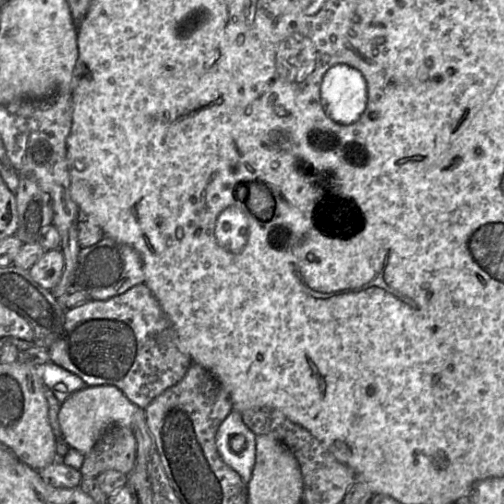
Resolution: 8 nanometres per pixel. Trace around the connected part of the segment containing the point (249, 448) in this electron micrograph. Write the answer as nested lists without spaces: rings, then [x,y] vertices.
[[[233,410],[221,423],[216,434],[216,447],[222,460],[236,471],[247,485],[256,460],[256,435],[246,426],[242,414]]]

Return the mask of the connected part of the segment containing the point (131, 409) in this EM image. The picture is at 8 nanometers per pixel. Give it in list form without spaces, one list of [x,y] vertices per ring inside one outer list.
[[[99,385],[86,386],[73,393],[64,403],[62,403],[58,420],[62,432],[62,439],[71,449],[87,455],[101,435],[111,426],[132,427],[134,414],[137,410],[124,393],[115,386]]]

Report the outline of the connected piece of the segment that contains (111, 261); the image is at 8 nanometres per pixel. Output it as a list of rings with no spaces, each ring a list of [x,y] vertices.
[[[104,237],[95,245],[81,248],[74,272],[74,287],[85,291],[93,301],[107,300],[123,294],[145,280],[140,253],[132,246]]]

